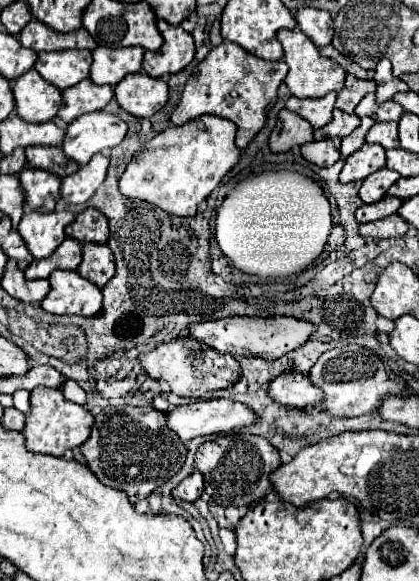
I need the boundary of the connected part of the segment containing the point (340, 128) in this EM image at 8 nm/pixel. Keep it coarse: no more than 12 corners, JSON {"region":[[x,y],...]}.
{"region":[[339,109],[333,119],[315,131],[323,137],[347,137],[361,119]]}

